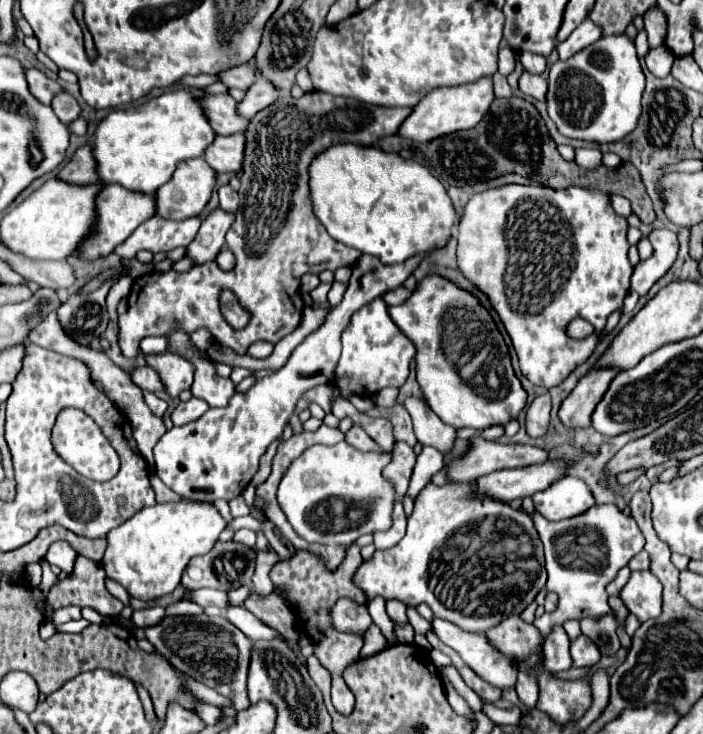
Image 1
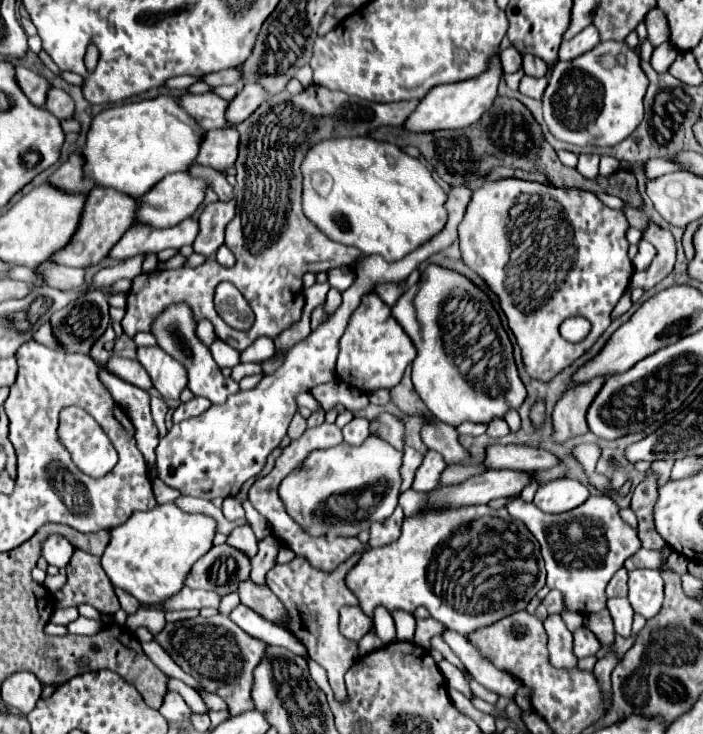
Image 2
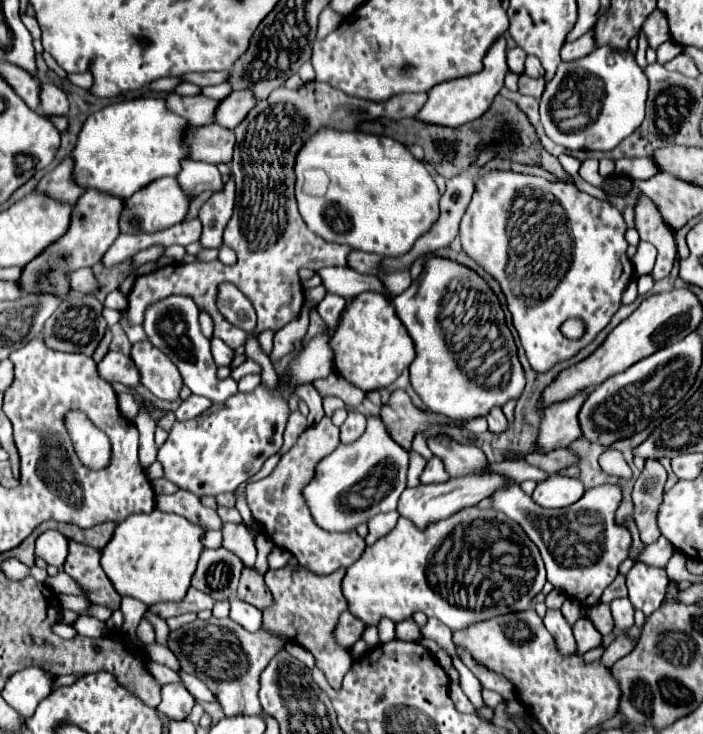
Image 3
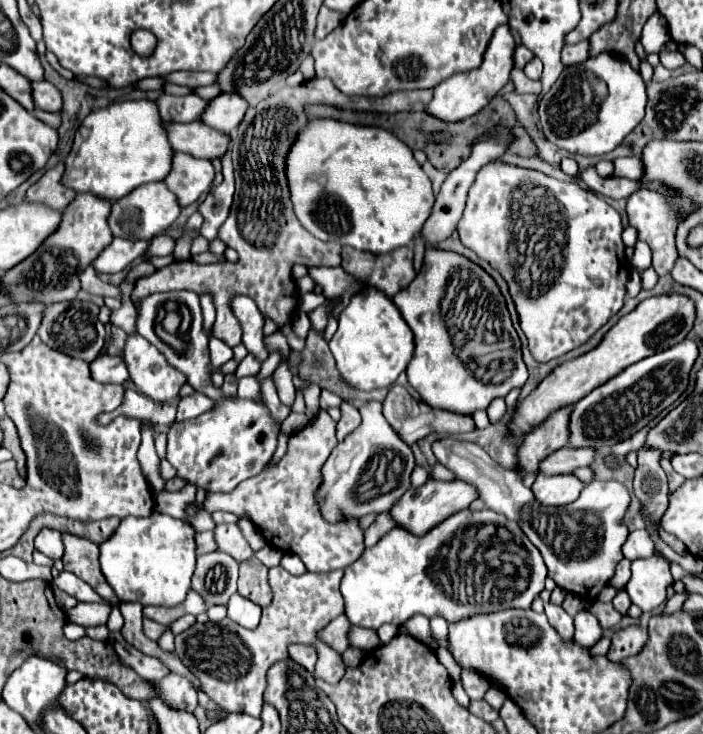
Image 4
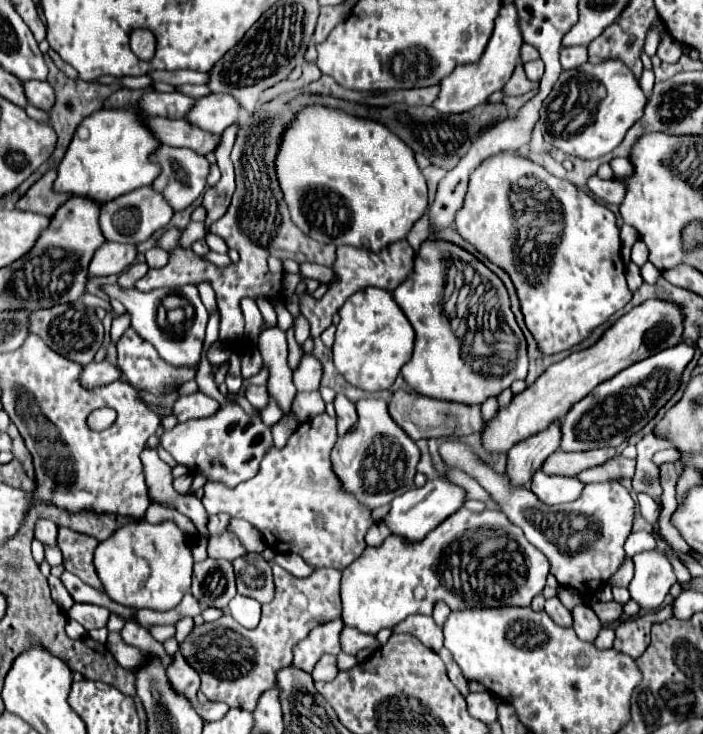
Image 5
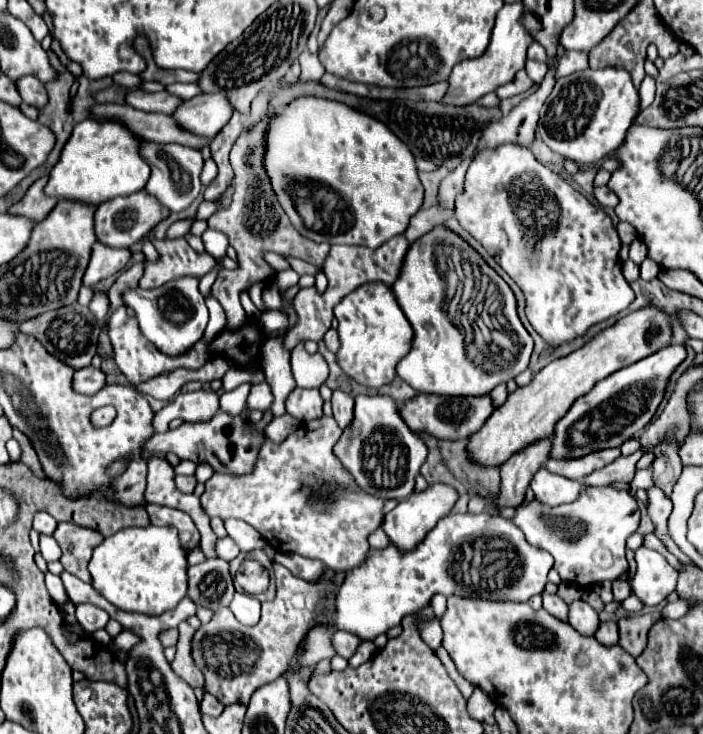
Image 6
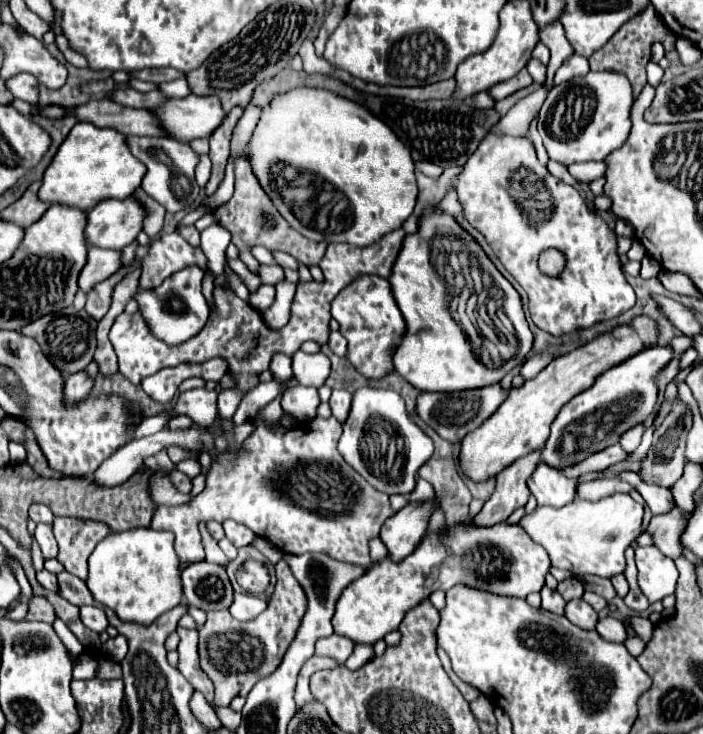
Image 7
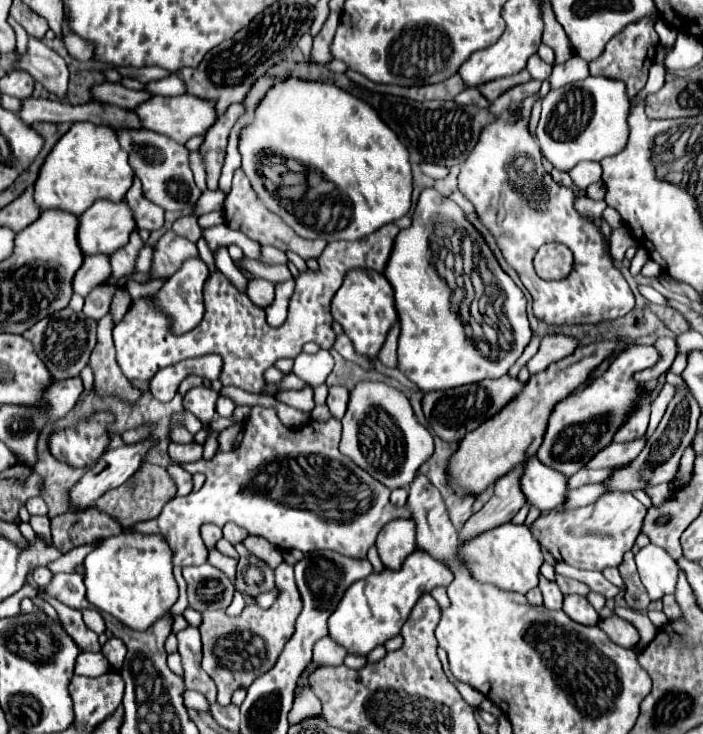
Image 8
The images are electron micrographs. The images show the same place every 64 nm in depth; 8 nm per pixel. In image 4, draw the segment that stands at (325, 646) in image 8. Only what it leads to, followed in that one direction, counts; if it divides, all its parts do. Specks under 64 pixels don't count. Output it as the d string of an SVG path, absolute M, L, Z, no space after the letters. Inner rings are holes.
M354 626L352 632L350 632L350 644L352 644L352 646L358 646L358 648L362 648L362 650L366 650L366 652L370 652L372 648L380 646L380 638L378 638L376 630L356 628L356 626Z

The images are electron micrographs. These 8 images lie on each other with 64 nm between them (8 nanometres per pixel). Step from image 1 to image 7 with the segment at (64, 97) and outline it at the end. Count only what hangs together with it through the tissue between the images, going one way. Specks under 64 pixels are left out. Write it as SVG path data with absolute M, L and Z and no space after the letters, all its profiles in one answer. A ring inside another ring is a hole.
M32 74L14 76L14 78L6 80L6 86L16 98L20 98L28 104L38 104L38 80Z

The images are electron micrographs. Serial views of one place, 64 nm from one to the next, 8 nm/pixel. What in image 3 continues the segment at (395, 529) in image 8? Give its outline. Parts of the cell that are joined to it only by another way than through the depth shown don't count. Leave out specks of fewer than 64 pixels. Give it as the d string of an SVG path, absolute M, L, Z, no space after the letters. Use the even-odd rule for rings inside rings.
M480 474L480 476L460 476L460 478L450 478L448 482L442 484L430 484L430 486L416 486L416 488L406 488L398 500L398 512L404 518L410 518L416 526L424 528L432 522L444 520L452 516L454 512L476 506L480 500L490 498L494 492L500 488L508 486L508 478L504 474Z

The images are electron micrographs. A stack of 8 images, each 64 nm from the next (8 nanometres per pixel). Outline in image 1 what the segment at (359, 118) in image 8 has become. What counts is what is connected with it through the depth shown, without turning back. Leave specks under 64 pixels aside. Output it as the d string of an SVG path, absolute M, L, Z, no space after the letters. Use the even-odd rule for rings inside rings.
M336 144L322 152L310 164L310 196L314 214L334 240L352 246L362 254L376 256L382 264L400 264L416 254L432 254L442 250L452 238L452 228L458 222L452 200L440 180L436 180L418 162L382 152L380 148Z

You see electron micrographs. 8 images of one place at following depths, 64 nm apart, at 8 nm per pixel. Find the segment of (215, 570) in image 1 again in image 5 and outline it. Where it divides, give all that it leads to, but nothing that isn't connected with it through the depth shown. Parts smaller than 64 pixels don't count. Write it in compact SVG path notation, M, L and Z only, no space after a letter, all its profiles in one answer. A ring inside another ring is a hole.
M206 558L194 564L192 594L214 608L226 608L236 596L236 574L232 562Z

